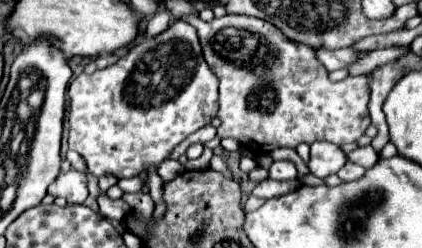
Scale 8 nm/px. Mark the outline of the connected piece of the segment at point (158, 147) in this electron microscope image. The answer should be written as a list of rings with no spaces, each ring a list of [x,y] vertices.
[[[179,19],[173,25],[169,25],[169,29],[161,35],[133,45],[129,53],[121,57],[115,65],[99,69],[91,75],[83,73],[71,81],[69,149],[77,151],[85,159],[87,171],[95,177],[111,175],[115,179],[127,179],[139,173],[147,173],[149,193],[155,201],[155,213],[161,215],[165,211],[161,203],[164,182],[157,174],[157,167],[171,155],[171,149],[175,149],[183,139],[187,139],[191,133],[195,133],[203,125],[211,123],[213,117],[217,117],[217,85],[219,79],[203,59],[197,31],[189,23]]]

